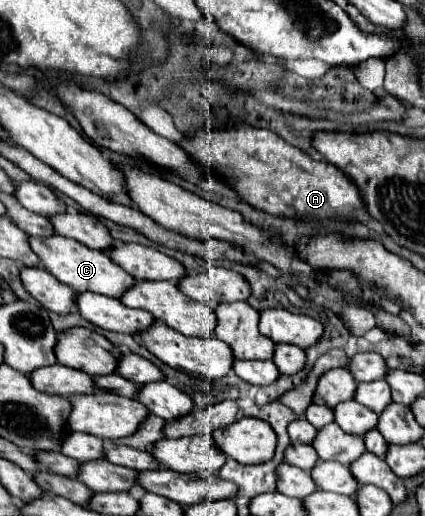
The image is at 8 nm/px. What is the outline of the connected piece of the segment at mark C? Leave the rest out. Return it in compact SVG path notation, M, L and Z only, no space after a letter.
M53 233L49 237L29 237L29 245L35 251L35 255L41 259L41 267L45 267L61 283L73 287L73 291L77 291L77 293L93 291L93 293L101 293L101 295L117 299L129 285L135 283L135 279L131 275L127 275L125 271L121 271L121 267L117 267L109 259L107 253L89 249L75 239Z

